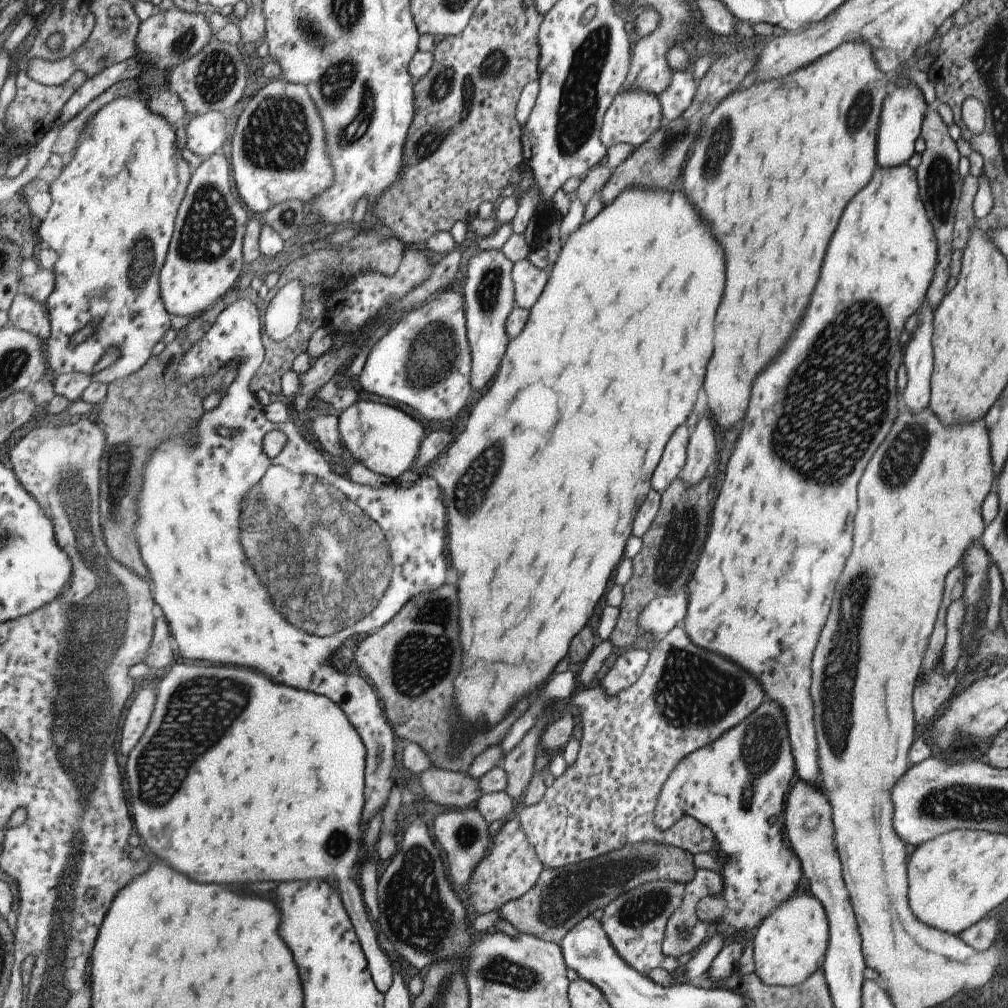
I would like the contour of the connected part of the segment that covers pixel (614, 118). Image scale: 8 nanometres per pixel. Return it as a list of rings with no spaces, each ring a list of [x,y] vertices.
[[[624,88],[624,90],[632,90],[632,92],[618,92],[603,118],[600,140],[607,148],[618,143],[639,147],[663,124],[662,104],[656,94],[636,90],[636,88]]]

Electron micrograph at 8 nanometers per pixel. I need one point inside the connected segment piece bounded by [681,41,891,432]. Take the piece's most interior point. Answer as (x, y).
(774, 165)

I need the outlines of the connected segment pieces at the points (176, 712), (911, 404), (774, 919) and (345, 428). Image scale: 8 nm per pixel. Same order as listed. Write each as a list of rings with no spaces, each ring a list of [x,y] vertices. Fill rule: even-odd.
[[[173,663],[172,668],[168,668],[168,673],[162,676],[160,684],[158,684],[158,692],[156,695],[156,708],[152,714],[152,720],[144,732],[144,736],[140,738],[138,746],[134,746],[134,750],[128,756],[126,762],[126,778],[128,778],[128,790],[130,790],[130,806],[132,806],[132,818],[135,832],[142,837],[142,844],[146,844],[154,854],[158,854],[160,858],[164,858],[168,864],[172,864],[176,870],[180,870],[182,874],[196,878],[196,882],[218,882],[218,884],[250,884],[250,882],[262,882],[262,880],[274,880],[274,882],[286,882],[286,880],[326,880],[328,876],[334,876],[338,882],[346,882],[352,876],[352,868],[358,860],[358,850],[363,845],[362,828],[362,810],[364,810],[364,780],[366,776],[366,747],[360,738],[360,734],[356,732],[356,728],[350,724],[350,720],[342,708],[338,704],[334,704],[330,698],[326,696],[318,696],[314,692],[306,692],[306,690],[296,690],[296,688],[288,688],[284,684],[276,684],[272,680],[268,680],[266,676],[246,670],[246,668],[238,668],[238,666],[198,666],[198,664],[176,664]]]
[[[928,303],[920,307],[918,328],[911,335],[904,352],[904,366],[908,370],[908,384],[904,390],[904,402],[908,410],[926,410],[931,397],[931,376],[934,368],[932,346],[933,312]]]
[[[802,894],[802,896],[794,896],[794,898],[788,899],[780,905],[780,908],[774,910],[768,918],[765,918],[760,923],[756,934],[754,934],[752,950],[756,976],[764,984],[779,986],[782,990],[787,987],[799,985],[823,966],[829,936],[830,928],[825,908],[814,895]]]
[[[360,399],[354,402],[342,411],[338,422],[341,440],[350,460],[356,460],[391,480],[410,468],[410,464],[417,458],[420,444],[426,434],[421,422],[409,414],[396,407],[371,400]]]

